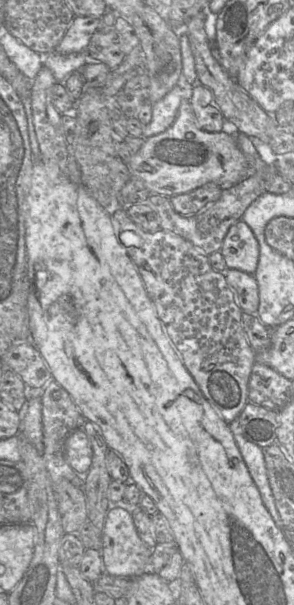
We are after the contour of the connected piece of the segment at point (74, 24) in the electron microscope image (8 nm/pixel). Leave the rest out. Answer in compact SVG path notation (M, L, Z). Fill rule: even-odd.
M75 16L54 51L64 55L86 52L90 39L97 31L100 21L100 18Z

